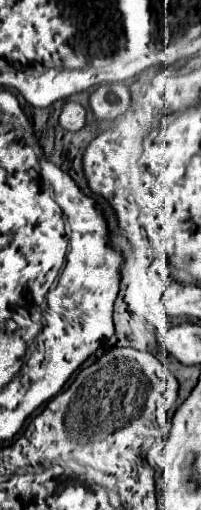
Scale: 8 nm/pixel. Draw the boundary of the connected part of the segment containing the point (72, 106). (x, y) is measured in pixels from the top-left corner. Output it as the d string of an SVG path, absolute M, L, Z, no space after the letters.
M68 101L60 113L60 125L66 131L80 131L86 125L86 109L74 101Z

